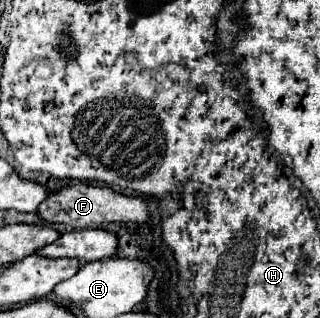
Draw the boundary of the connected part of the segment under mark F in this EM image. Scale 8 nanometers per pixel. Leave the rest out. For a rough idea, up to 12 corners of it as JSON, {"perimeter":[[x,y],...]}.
{"perimeter":[[88,184],[50,194],[36,210],[50,226],[146,222],[144,200]]}

